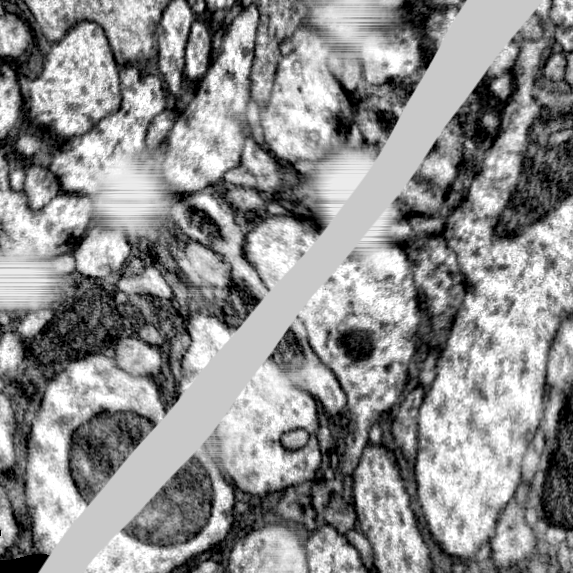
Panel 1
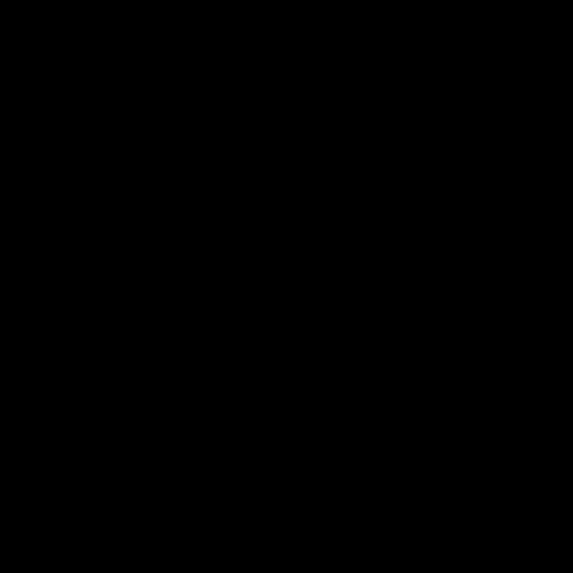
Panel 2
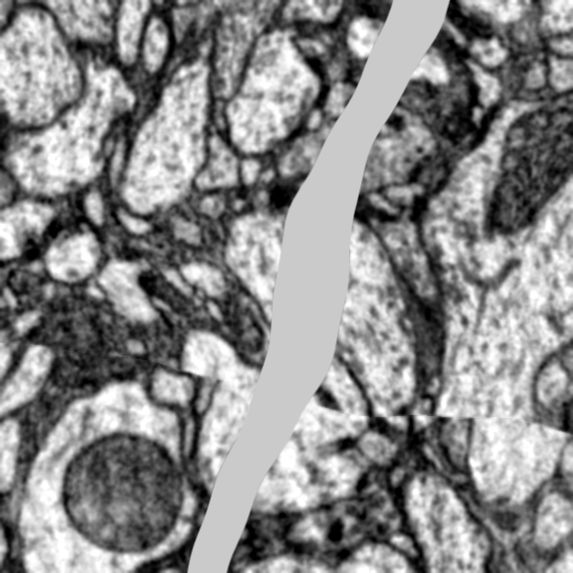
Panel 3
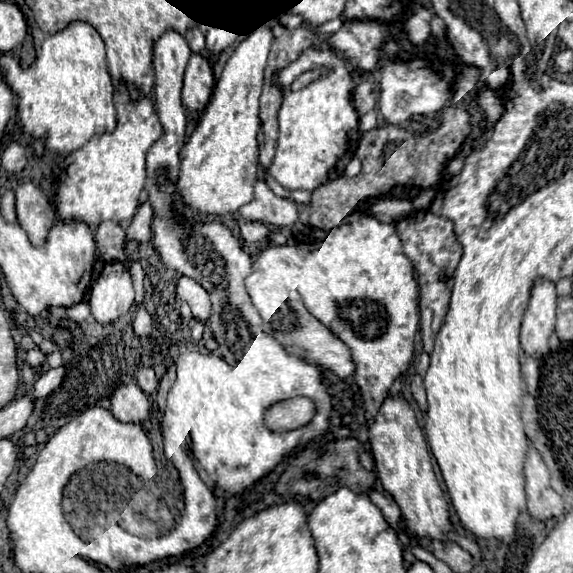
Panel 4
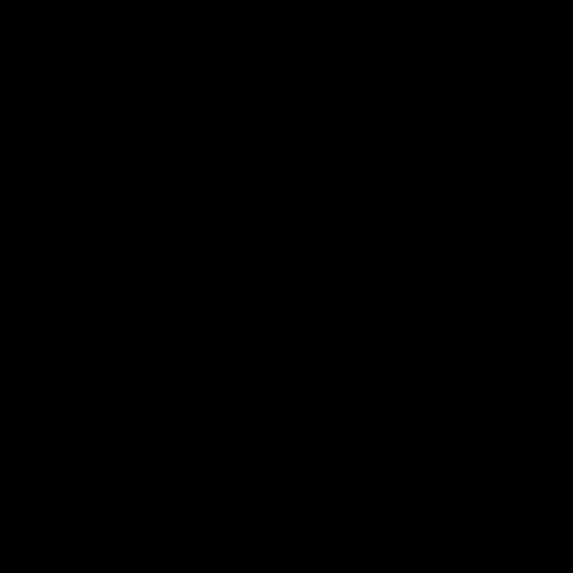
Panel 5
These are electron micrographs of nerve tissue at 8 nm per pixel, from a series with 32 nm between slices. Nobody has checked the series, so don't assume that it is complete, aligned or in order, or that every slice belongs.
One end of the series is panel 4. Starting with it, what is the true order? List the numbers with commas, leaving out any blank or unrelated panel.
4, 1, 3

